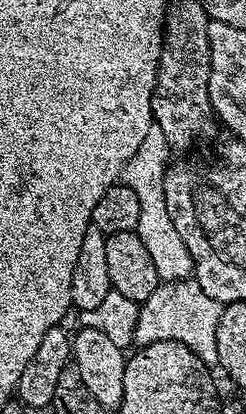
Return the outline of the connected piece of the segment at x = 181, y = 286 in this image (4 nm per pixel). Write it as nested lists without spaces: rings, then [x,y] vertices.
[[[195,280],[165,281],[157,287],[154,295],[150,295],[150,299],[139,302],[140,314],[132,329],[133,346],[177,341],[190,347],[190,351],[194,351],[194,355],[198,355],[205,365],[219,366],[216,336],[221,308],[220,302],[210,299],[210,295],[206,295],[206,291],[202,291]]]

